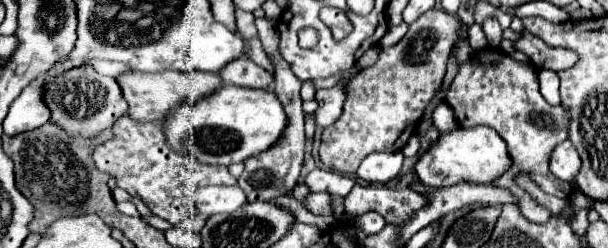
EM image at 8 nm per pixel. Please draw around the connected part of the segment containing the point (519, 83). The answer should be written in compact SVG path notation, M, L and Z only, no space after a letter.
M484 49L480 53L486 53L486 59L490 61L480 61L484 59L484 55L474 53L474 57L460 67L448 91L448 105L454 109L454 115L462 127L476 127L476 125L492 127L508 143L508 151L510 151L514 165L508 171L508 175L494 181L492 185L510 189L518 199L518 207L522 215L534 223L544 223L546 219L550 219L552 213L544 209L532 209L532 197L522 187L516 185L514 177L526 171L530 179L544 193L550 193L556 197L572 195L572 185L566 181L560 181L548 169L550 151L554 151L558 143L568 139L570 111L566 111L564 105L550 105L540 95L538 69L532 63L516 61L510 55L496 53L492 49Z

